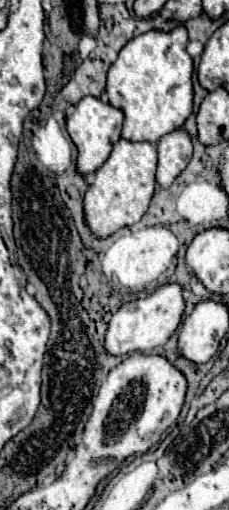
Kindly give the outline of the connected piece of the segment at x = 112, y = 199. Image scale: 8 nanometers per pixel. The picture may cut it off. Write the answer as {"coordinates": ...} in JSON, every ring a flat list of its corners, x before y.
{"coordinates":[[121,138,105,164,93,174,93,182,85,194,85,220,95,236,107,238,123,226,135,224,147,212,155,192,157,146,151,142,131,142]]}

